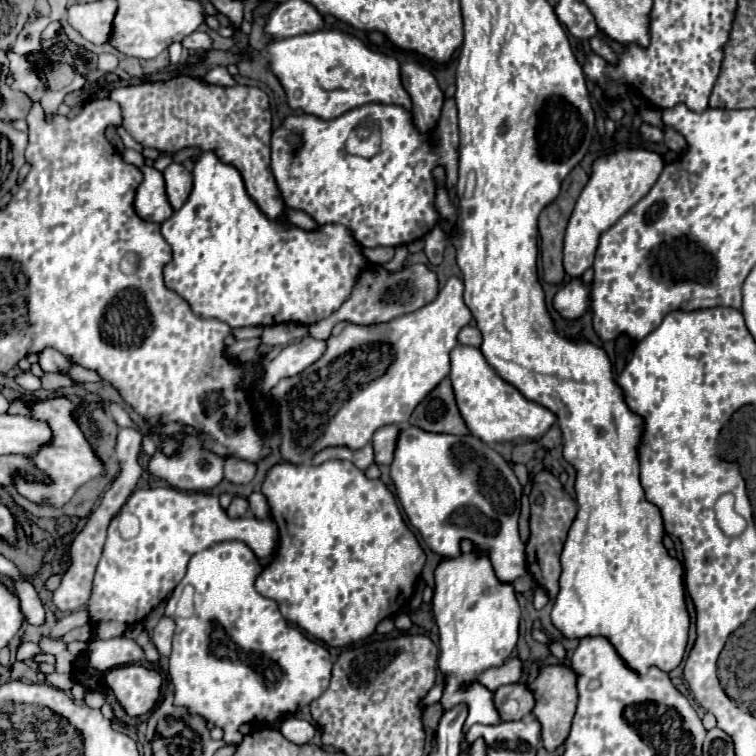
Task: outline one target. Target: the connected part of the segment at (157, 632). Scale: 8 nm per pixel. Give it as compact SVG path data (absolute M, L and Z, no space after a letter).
M163 616L159 620L159 624L155 626L155 630L153 630L153 642L155 642L155 646L157 646L161 656L169 656L173 634L175 634L175 622L173 622L173 618Z

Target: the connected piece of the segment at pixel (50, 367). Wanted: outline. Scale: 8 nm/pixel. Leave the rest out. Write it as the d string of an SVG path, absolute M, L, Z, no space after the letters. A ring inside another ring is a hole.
M45 348L39 354L39 364L41 364L43 372L57 372L57 374L67 374L75 366L69 356L63 356L61 352L57 352L53 348Z

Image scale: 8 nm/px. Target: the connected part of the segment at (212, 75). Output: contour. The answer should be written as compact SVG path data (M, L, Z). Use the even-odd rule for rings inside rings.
M217 66L217 68L209 70L209 74L205 76L205 82L209 82L209 84L221 84L221 86L233 86L235 84L233 76L227 72L225 66Z

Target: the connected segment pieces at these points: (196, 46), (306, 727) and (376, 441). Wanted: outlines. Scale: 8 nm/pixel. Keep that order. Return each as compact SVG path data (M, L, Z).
M195 30L193 34L189 34L183 42L183 48L187 50L211 50L213 46L213 40L207 32L201 32L201 30Z
M293 718L293 720L285 720L281 724L281 734L291 740L293 744L307 744L313 740L315 736L315 728L311 722L307 720L299 720L299 718Z
M383 426L373 434L373 448L375 448L375 464L391 464L393 450L397 442L399 426Z

